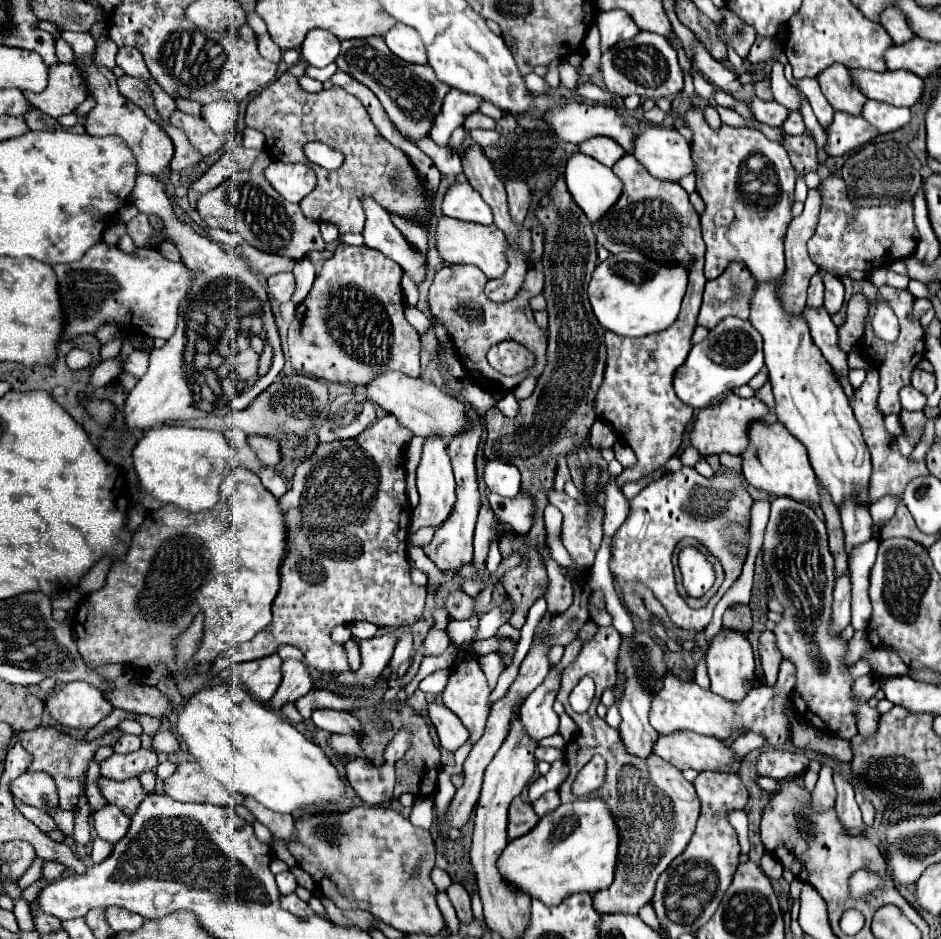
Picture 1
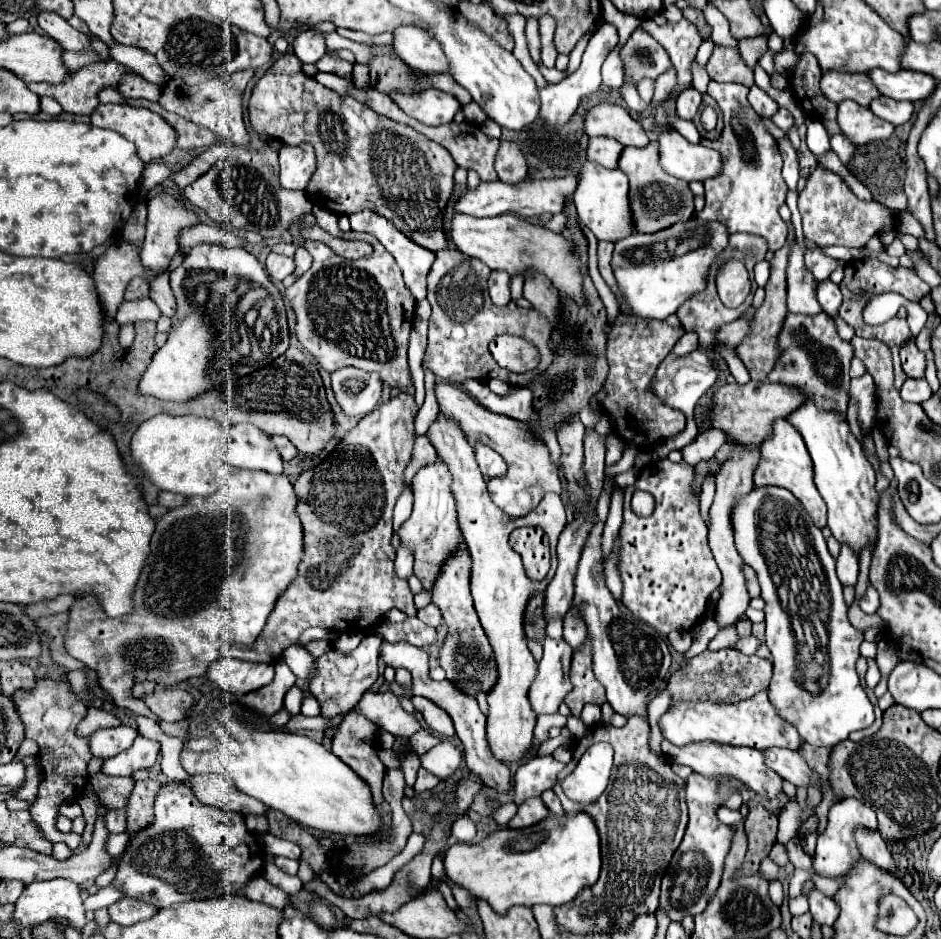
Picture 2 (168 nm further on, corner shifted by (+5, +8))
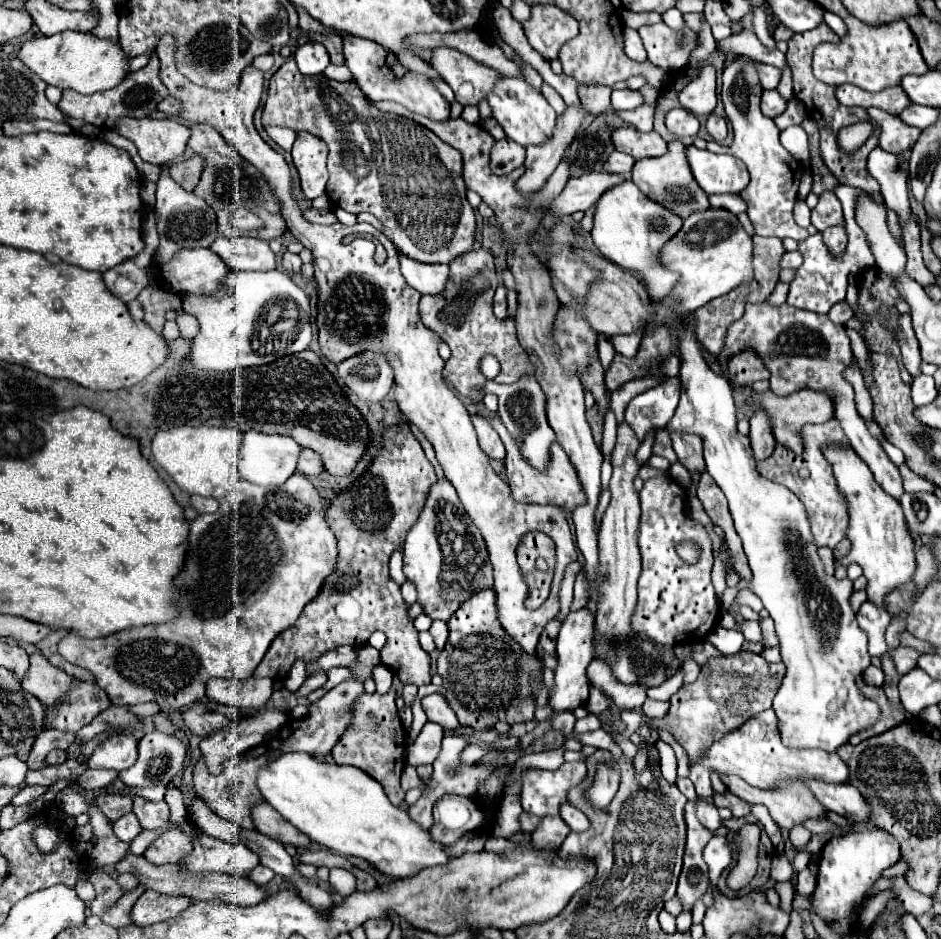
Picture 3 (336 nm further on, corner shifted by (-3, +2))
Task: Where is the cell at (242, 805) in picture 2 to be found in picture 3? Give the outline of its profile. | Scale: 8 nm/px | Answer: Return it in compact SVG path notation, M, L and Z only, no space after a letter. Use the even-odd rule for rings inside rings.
M266 801L256 803L250 809L250 813L252 813L256 831L264 833L270 839L276 839L280 843L292 843L298 849L304 849L310 843L310 839L306 835L296 831L296 827L292 823L284 821L284 817L278 811L274 811Z

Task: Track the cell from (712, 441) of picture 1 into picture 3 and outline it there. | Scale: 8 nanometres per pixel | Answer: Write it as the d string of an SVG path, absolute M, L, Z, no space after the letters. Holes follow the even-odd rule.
M770 389L764 393L752 393L746 399L746 405L752 407L752 413L756 411L766 411L766 415L770 417L772 423L772 433L776 437L776 441L788 449L792 449L794 453L802 451L802 443L800 443L800 431L806 423L824 423L832 419L832 403L828 403L828 395L820 395L820 391L796 391L790 395L774 395Z

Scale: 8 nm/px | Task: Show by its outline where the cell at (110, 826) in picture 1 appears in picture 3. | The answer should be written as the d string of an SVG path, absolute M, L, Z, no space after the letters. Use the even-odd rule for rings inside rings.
M126 813L118 821L114 821L114 833L120 841L132 841L142 831L134 813Z

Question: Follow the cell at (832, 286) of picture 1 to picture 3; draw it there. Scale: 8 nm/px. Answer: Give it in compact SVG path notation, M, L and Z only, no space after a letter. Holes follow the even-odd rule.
M840 301L840 303L832 305L832 309L828 311L828 317L830 317L834 323L844 325L844 323L852 317L852 307L850 307L846 301Z

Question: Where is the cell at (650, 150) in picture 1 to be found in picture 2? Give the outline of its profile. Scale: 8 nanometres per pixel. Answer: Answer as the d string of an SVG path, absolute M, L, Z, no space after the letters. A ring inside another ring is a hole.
M664 129L658 135L660 165L666 173L684 181L706 181L718 175L722 169L722 157L718 151L704 145L692 145L678 131Z

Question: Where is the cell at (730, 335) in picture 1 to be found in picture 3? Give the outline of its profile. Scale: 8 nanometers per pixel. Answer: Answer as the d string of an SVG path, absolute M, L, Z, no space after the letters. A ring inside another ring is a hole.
M666 377L660 385L636 395L626 407L626 423L644 441L652 429L664 429L672 419L682 395L680 377Z

